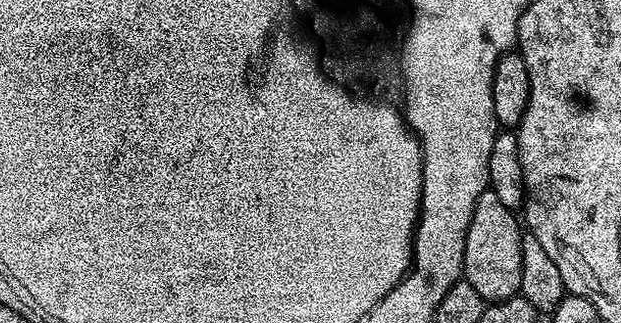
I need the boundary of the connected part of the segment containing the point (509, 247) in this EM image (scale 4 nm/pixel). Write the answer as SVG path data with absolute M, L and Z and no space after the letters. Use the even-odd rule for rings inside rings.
M487 189L476 201L474 218L467 233L462 270L465 282L480 293L487 303L499 303L519 294L522 289L522 236L523 228L513 210ZM518 223L519 227L518 228Z

